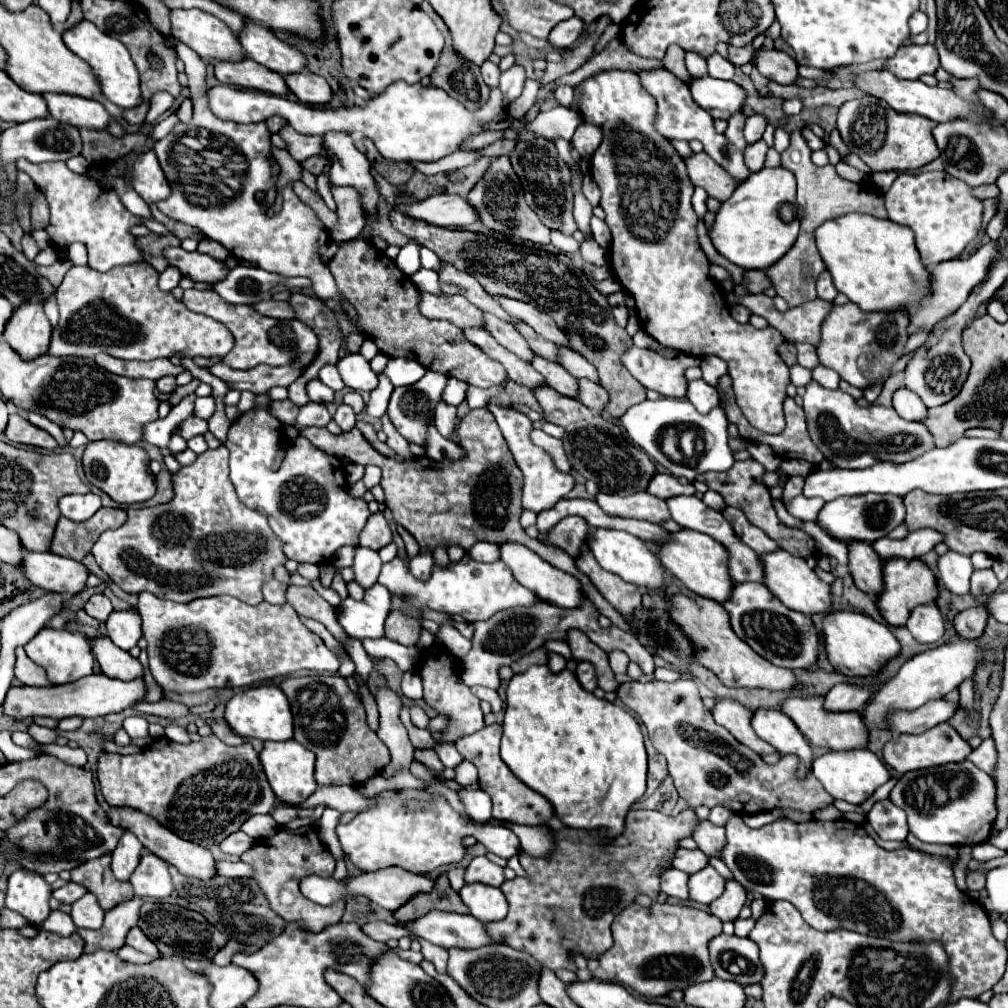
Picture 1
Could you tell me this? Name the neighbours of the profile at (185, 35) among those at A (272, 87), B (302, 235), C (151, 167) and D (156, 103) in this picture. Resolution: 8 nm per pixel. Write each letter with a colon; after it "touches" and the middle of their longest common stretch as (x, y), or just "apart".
A: touches (229, 60)
B: touches (190, 48)
C: apart
D: apart

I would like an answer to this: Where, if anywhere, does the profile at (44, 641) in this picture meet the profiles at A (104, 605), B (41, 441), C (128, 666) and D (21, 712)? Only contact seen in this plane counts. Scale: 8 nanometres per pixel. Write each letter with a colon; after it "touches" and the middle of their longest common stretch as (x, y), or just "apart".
A: apart
B: apart
C: touches (85, 638)
D: touches (73, 681)

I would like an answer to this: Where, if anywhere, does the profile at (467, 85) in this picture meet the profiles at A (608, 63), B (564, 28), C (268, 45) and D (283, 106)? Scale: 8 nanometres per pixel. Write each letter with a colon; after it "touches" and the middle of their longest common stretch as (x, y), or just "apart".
A: apart
B: apart
C: apart
D: touches (458, 100)

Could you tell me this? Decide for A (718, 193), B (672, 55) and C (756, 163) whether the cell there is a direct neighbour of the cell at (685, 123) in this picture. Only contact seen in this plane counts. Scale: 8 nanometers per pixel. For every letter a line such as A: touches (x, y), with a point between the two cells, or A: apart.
A: touches (722, 167)
B: touches (675, 75)
C: touches (744, 161)

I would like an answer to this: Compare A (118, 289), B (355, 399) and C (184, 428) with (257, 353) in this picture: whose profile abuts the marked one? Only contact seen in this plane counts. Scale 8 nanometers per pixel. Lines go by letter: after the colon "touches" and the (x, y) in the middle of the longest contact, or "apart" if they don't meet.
A: touches (215, 320)
B: apart
C: apart

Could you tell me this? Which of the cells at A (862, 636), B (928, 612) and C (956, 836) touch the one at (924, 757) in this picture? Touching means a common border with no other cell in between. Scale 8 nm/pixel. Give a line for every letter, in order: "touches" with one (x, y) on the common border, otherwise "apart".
A: apart
B: apart
C: touches (932, 766)

